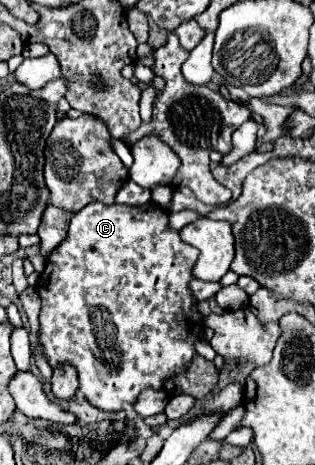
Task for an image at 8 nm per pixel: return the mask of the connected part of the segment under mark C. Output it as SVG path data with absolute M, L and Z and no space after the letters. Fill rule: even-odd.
M99 202L87 204L83 210L79 210L77 214L71 216L67 238L51 252L51 256L47 256L47 266L45 266L43 274L37 280L35 290L39 292L41 302L43 302L41 316L39 316L39 322L41 322L39 340L43 344L45 358L49 360L51 366L61 366L65 362L73 364L77 368L77 374L79 374L81 394L93 406L97 406L101 410L121 410L123 402L133 404L135 398L143 390L147 390L147 388L161 390L163 382L167 378L175 376L175 374L185 372L187 366L189 366L189 362L191 362L191 358L197 354L195 352L195 342L201 340L201 334L203 334L203 316L197 312L197 302L191 296L191 290L189 290L187 284L193 278L191 270L193 270L195 260L199 258L199 250L193 248L193 246L189 246L189 244L185 244L179 238L179 232L171 230L167 224L169 224L169 212L163 210L163 208L159 208L159 206L155 206L155 204L151 204L151 202L145 204L145 206L125 206L125 204L105 206L105 204L99 204Z

